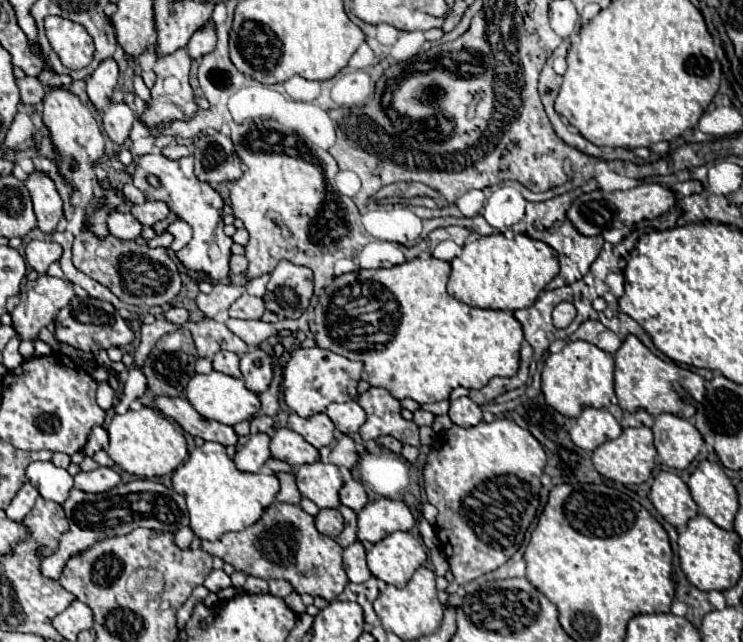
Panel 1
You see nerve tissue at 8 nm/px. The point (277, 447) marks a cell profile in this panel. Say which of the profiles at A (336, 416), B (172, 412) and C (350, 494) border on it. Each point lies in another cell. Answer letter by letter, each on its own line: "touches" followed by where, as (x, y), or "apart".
A: apart
B: apart
C: apart

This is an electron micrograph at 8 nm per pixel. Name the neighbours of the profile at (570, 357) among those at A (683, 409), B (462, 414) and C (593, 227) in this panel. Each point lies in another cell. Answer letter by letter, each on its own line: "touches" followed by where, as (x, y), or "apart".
A: touches (613, 375)
B: apart
C: apart

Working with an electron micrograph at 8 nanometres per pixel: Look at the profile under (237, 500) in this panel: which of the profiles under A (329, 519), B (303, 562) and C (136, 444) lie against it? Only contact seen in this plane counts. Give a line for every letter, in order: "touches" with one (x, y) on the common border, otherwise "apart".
A: apart
B: touches (240, 529)
C: touches (181, 464)

